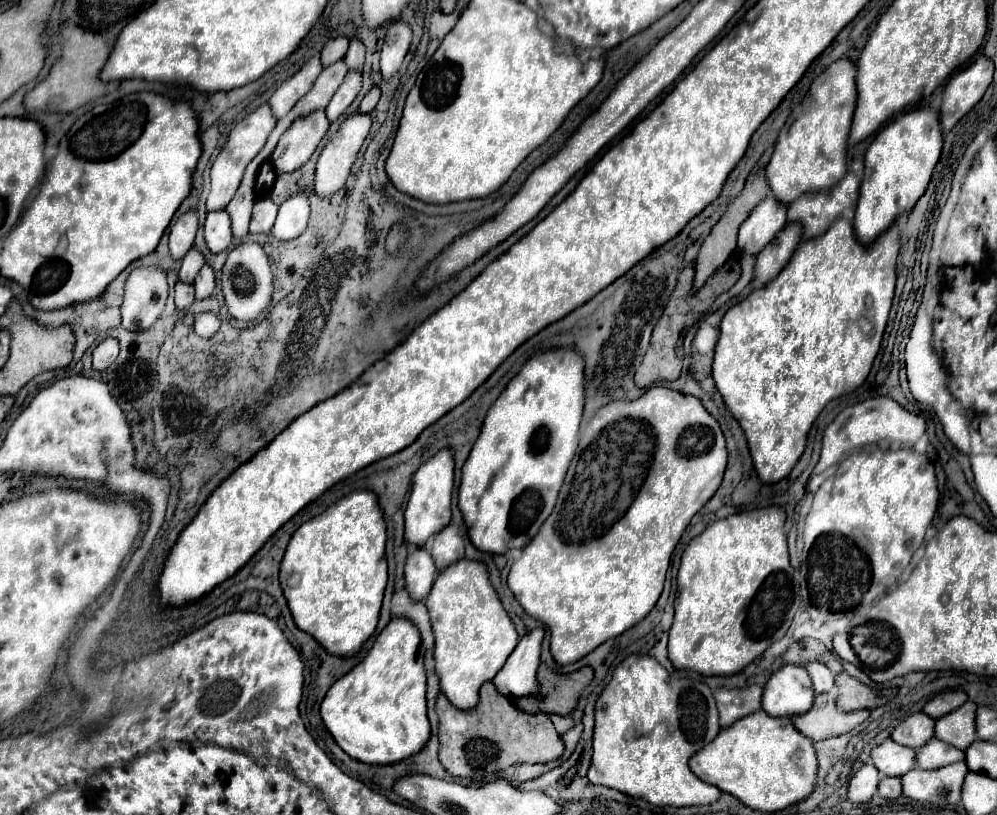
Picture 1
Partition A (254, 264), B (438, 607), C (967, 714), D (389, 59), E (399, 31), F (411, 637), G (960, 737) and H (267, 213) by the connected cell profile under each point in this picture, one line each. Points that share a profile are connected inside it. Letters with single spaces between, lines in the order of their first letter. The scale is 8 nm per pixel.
A
B
C G
D E
F
H

